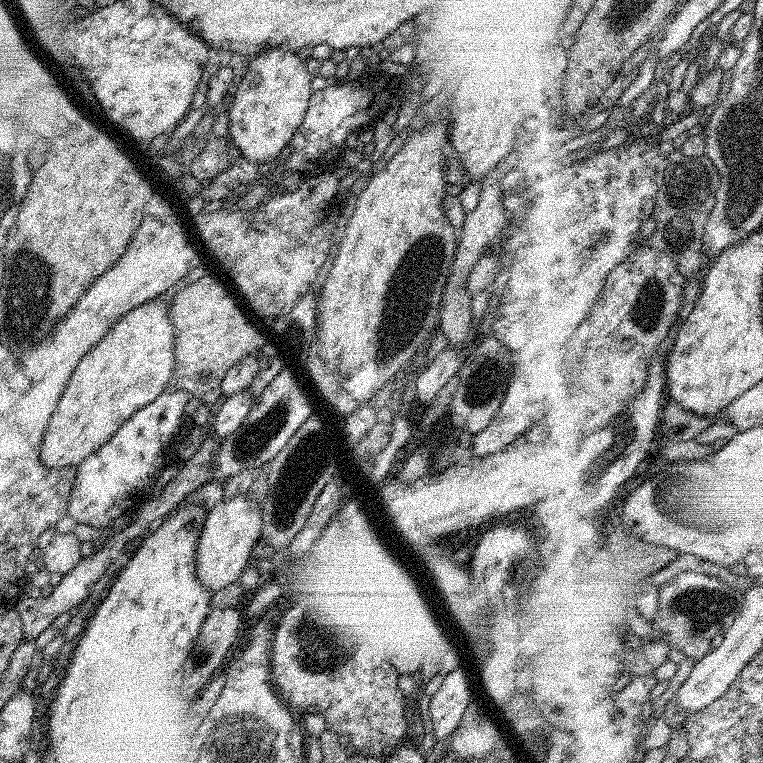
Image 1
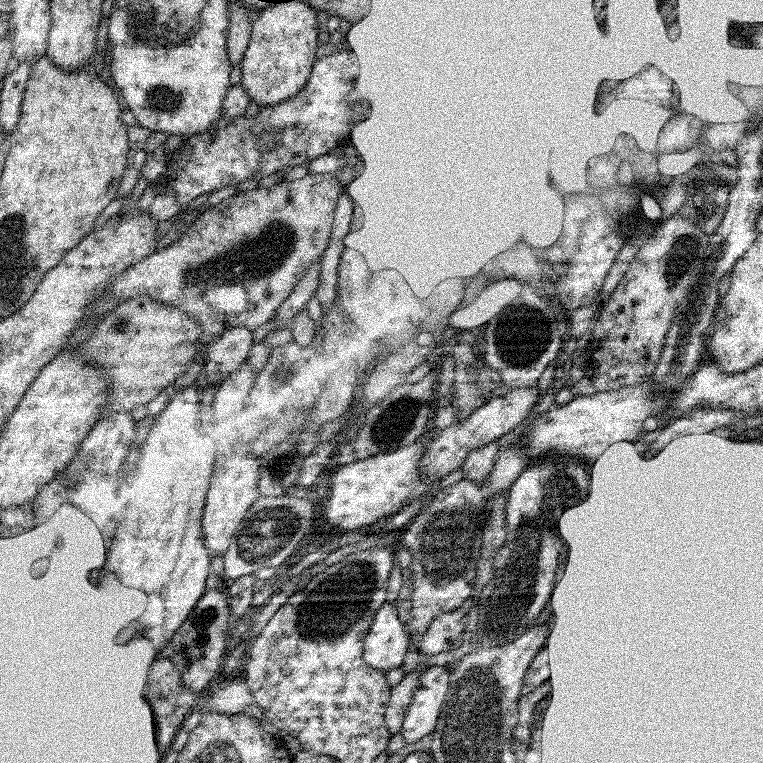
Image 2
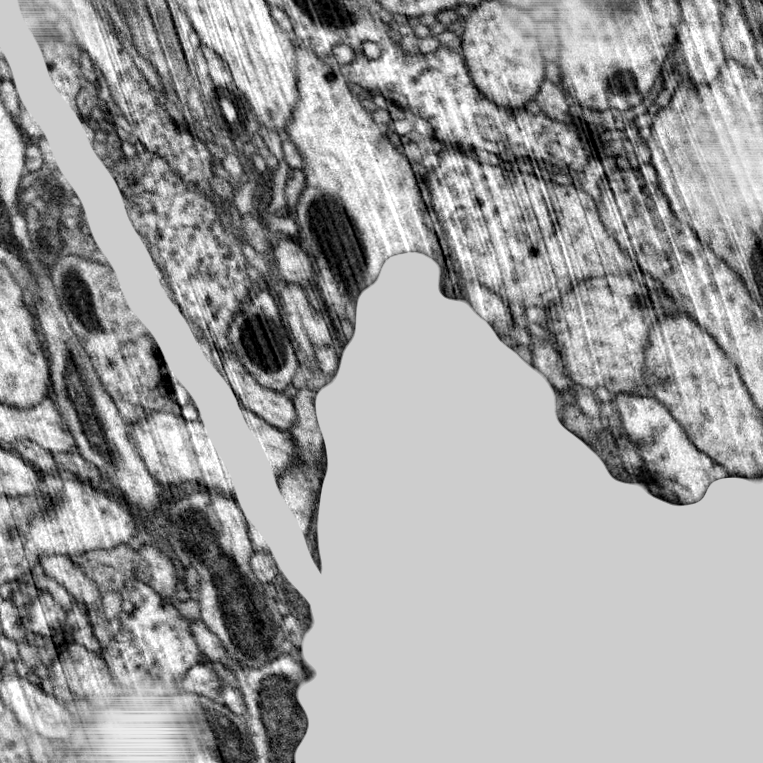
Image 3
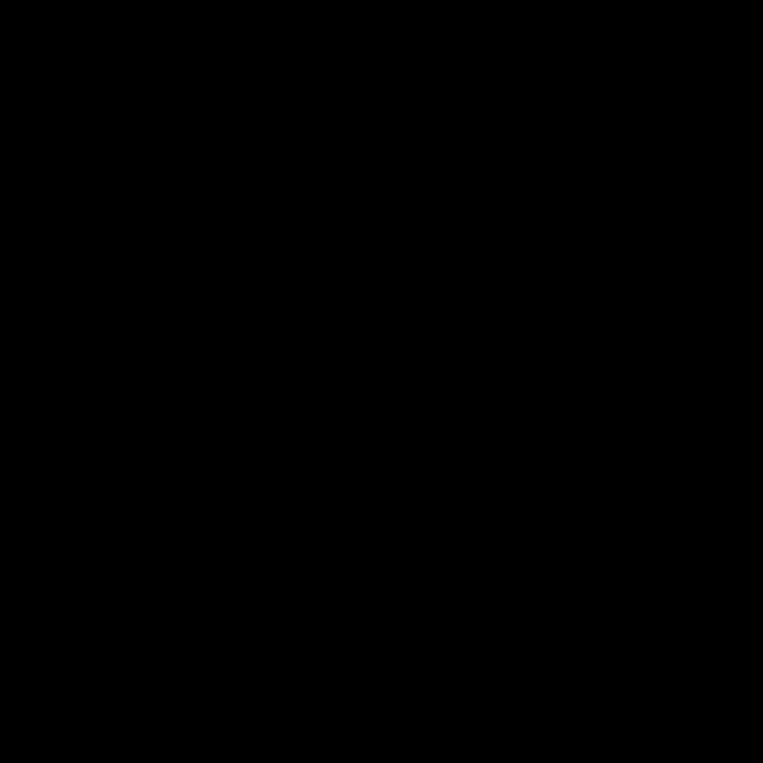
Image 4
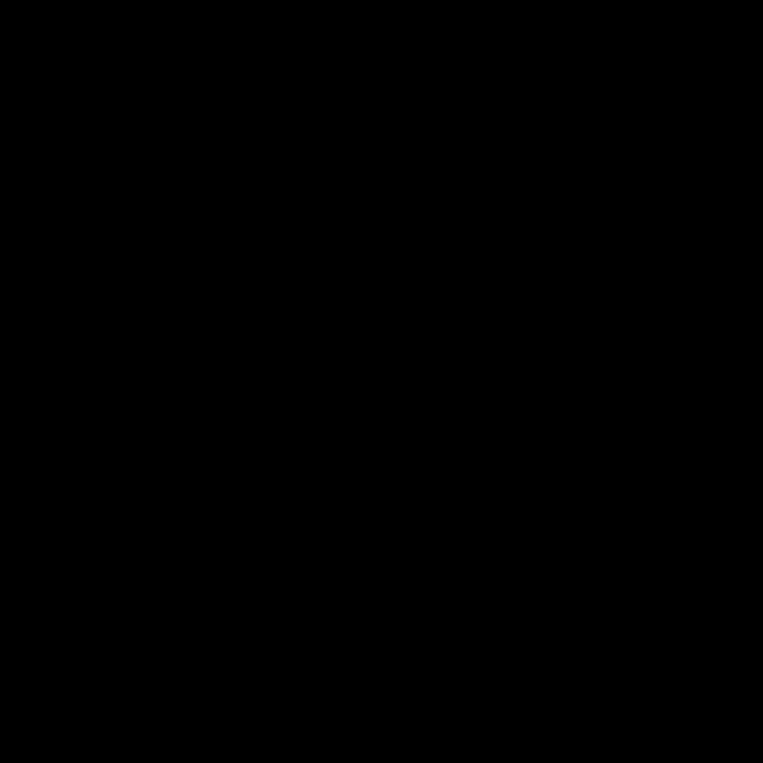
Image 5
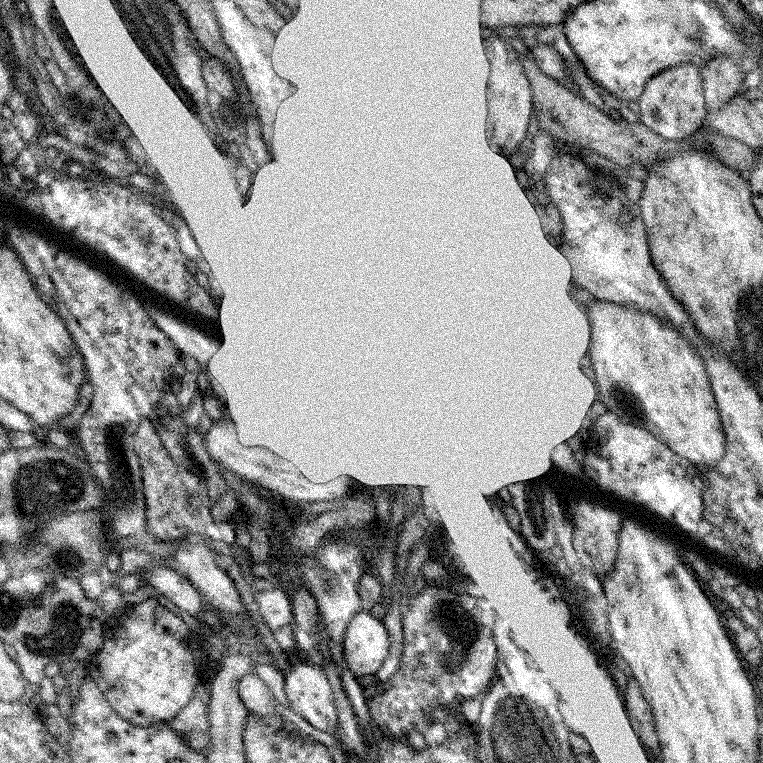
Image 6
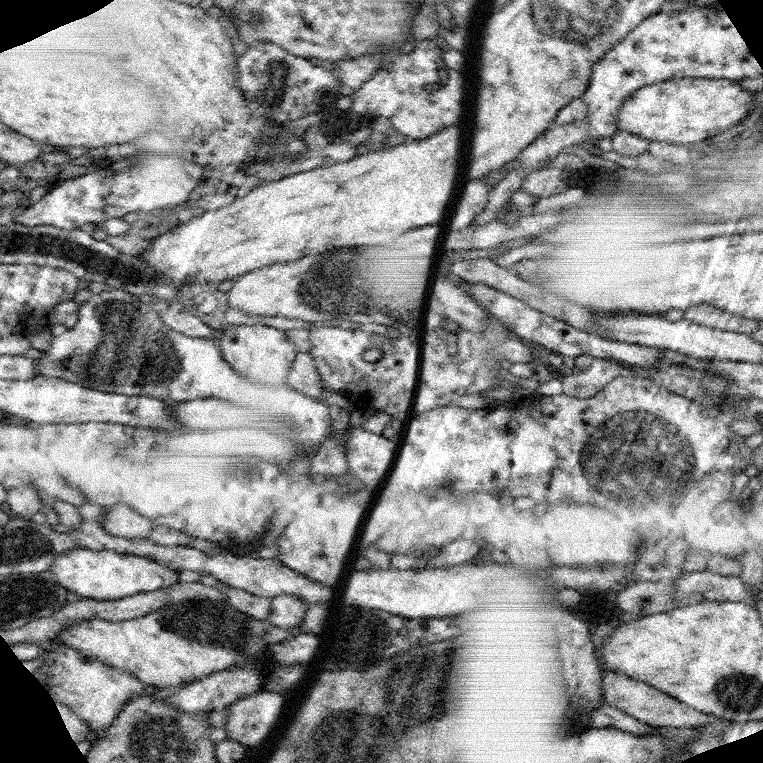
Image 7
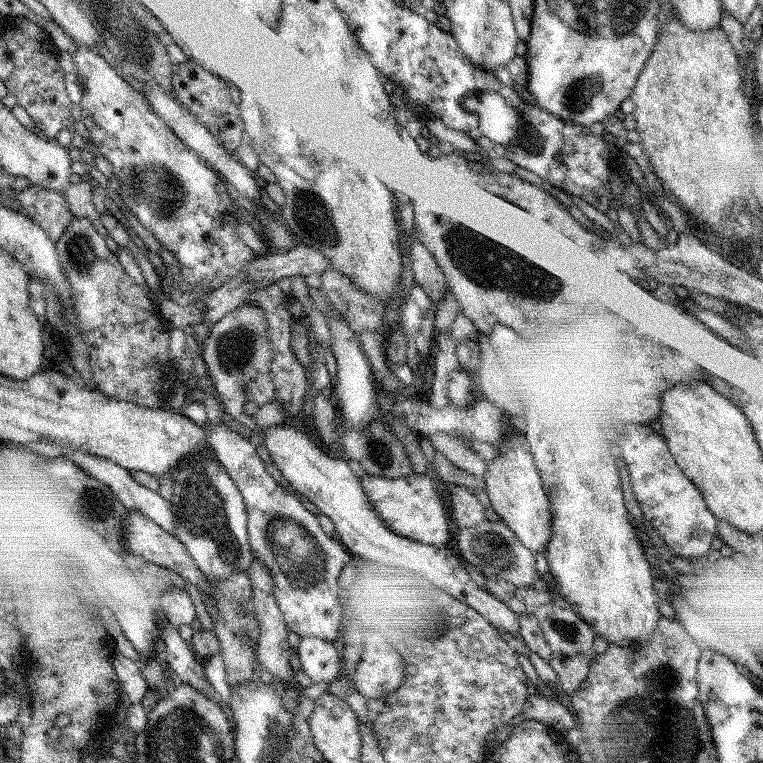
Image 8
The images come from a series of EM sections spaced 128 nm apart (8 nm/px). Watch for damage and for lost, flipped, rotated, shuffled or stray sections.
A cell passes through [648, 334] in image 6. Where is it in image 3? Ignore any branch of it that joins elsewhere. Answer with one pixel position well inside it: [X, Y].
[702, 389]

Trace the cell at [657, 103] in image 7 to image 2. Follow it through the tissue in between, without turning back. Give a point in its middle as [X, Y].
[283, 50]

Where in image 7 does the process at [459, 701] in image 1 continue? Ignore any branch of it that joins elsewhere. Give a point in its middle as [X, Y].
[104, 575]

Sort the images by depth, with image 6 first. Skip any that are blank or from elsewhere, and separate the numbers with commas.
6, 1, 3, 2, 8, 7

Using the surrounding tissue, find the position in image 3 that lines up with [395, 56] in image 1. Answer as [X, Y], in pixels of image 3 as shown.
[376, 35]

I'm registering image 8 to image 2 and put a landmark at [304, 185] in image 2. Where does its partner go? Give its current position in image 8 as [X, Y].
[462, 165]

